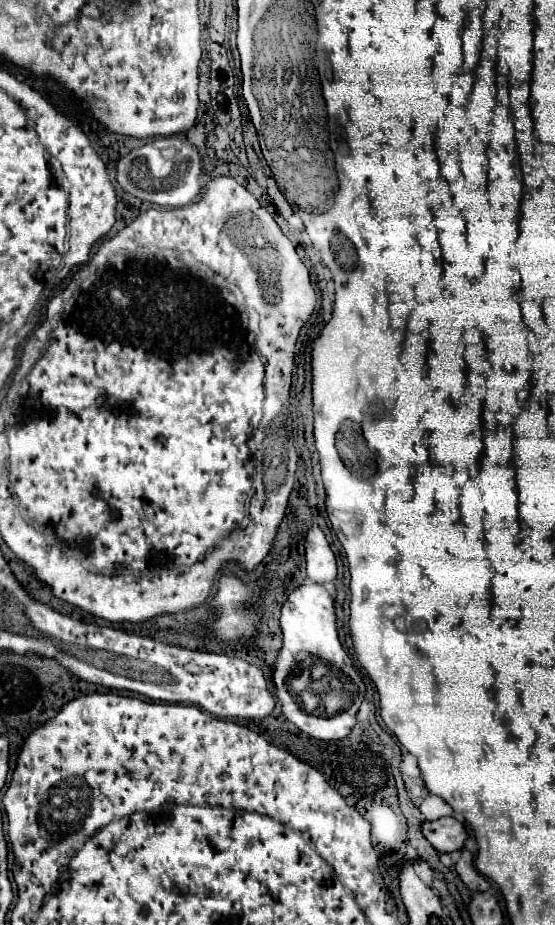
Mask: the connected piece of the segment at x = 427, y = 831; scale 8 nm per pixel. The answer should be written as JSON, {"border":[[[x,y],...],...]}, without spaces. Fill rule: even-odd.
{"border":[[[441,817],[437,821],[425,821],[421,829],[423,829],[423,837],[441,853],[459,851],[467,839],[463,825],[455,817]]]}

